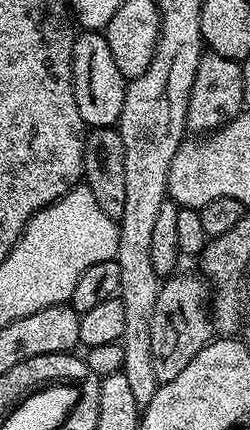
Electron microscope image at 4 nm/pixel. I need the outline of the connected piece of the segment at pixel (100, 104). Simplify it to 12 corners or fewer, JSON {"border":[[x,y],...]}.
{"border":[[100,32],[72,45],[85,127],[119,123],[126,79]]}

